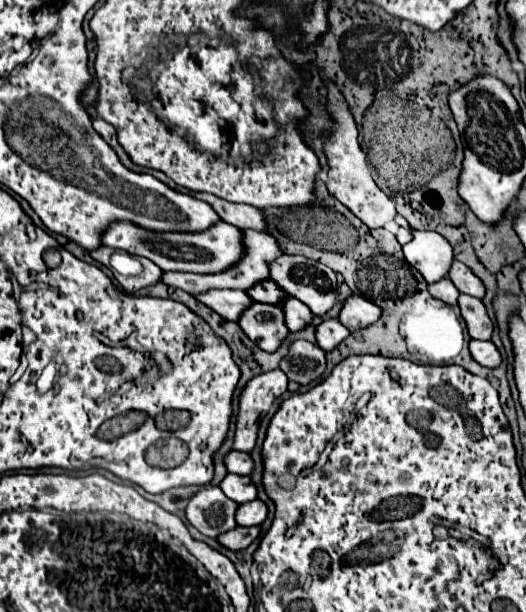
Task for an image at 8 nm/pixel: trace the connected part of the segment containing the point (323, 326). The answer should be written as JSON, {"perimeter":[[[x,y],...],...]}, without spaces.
{"perimeter":[[[327,318],[315,328],[317,344],[323,350],[333,350],[347,336],[349,336],[349,330],[345,330],[345,326],[341,326],[341,322],[337,318]]]}

